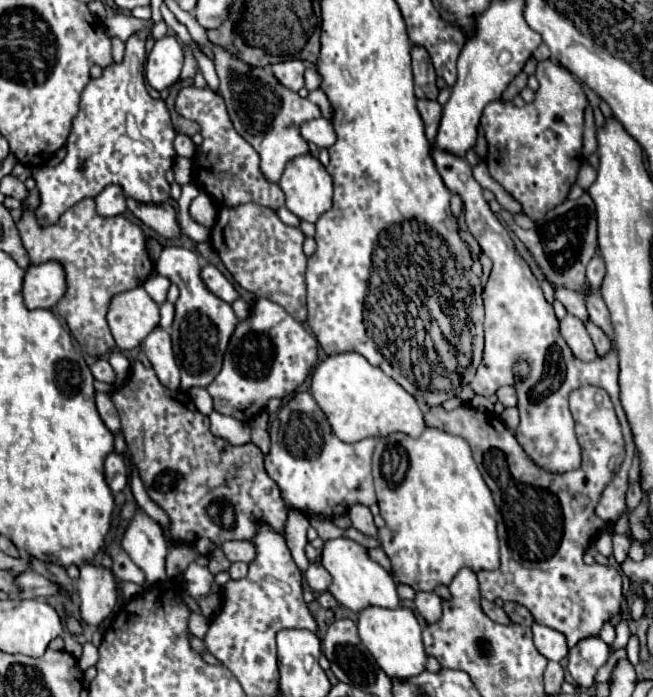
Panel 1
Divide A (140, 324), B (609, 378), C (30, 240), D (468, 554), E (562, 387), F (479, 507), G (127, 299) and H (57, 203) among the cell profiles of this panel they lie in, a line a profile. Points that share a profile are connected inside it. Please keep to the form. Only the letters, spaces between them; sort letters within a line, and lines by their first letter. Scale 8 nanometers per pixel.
A G
B E
C
D F
H

